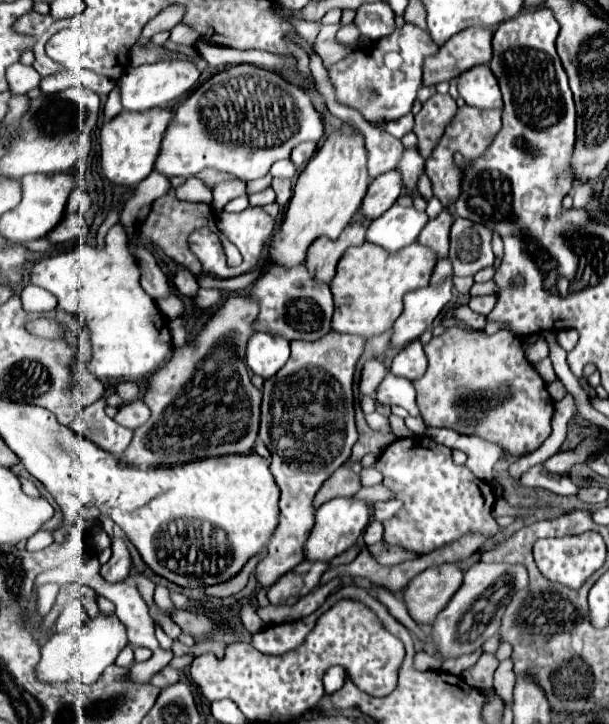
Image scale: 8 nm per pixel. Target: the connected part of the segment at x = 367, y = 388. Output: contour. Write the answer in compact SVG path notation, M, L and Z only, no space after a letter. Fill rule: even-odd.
M371 359L363 365L363 371L361 371L361 381L359 381L359 391L361 395L375 395L375 389L379 387L379 383L385 379L389 371L383 367L381 361L377 359Z

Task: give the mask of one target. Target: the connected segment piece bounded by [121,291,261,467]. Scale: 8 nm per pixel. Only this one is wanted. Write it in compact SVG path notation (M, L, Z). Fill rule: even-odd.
M235 291L235 293L229 293L229 297L223 301L223 305L213 313L213 317L205 323L205 327L201 329L201 333L185 343L183 347L173 347L173 355L171 355L171 361L167 361L165 365L161 365L149 379L147 379L147 385L145 385L145 393L143 393L143 403L151 409L151 417L139 427L133 431L133 441L129 443L129 447L121 453L121 461L123 465L181 465L181 463L189 463L189 461L197 461L197 459L205 459L205 457L219 457L219 455L233 455L233 453L249 453L255 445L255 439L257 439L257 431L259 431L259 419L261 419L261 391L251 383L249 379L249 369L247 369L247 363L245 363L245 345L251 337L251 333L255 333L253 329L253 321L259 313L259 303L251 297L249 291Z

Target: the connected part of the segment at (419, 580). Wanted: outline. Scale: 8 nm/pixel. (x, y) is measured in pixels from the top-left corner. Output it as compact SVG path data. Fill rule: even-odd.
M455 563L441 567L429 567L409 581L403 599L409 615L419 625L433 623L435 615L451 601L461 587L463 571Z

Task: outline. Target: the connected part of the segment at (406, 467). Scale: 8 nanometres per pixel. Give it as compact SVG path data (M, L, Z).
M415 435L415 437L405 437L405 439L393 441L381 453L381 457L377 459L377 463L373 467L383 475L383 485L393 493L393 497L403 501L403 507L389 521L383 523L383 527L385 527L383 541L387 541L391 545L399 545L407 551L425 555L425 553L435 551L435 547L439 549L443 545L449 545L451 541L457 541L469 533L481 533L487 539L491 539L495 535L495 519L491 515L491 509L495 503L493 487L489 483L477 479L465 465L455 465L451 459L451 449L431 441L431 437Z

